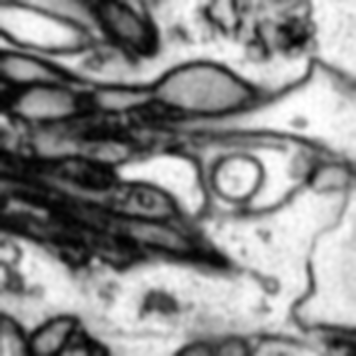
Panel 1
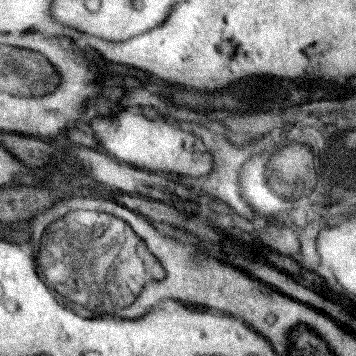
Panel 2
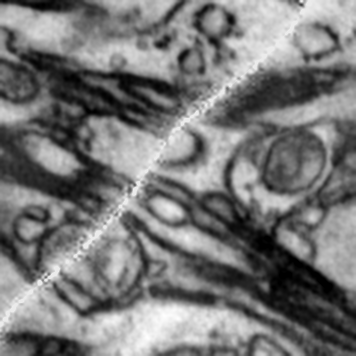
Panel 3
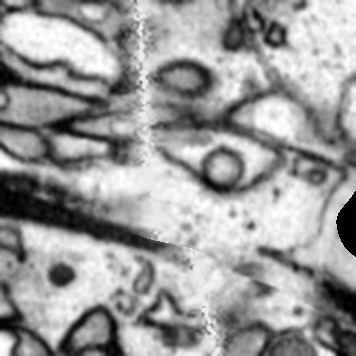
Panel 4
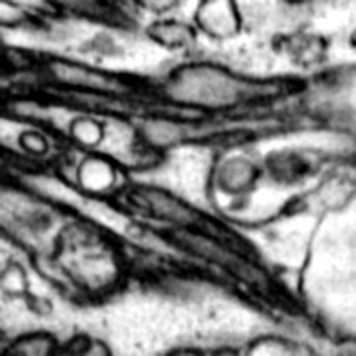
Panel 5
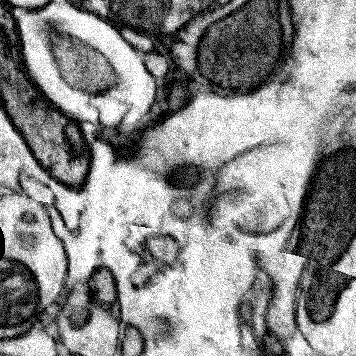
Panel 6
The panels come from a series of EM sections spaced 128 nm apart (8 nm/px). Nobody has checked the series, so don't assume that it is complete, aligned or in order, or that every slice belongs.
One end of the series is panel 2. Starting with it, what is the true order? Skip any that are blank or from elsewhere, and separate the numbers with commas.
2, 3, 5, 1, 4, 6

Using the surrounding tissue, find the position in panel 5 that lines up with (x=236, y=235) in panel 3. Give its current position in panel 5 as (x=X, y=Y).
(x=231, y=241)

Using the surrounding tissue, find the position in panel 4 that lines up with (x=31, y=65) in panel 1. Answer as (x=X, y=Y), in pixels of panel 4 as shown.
(x=19, y=69)

